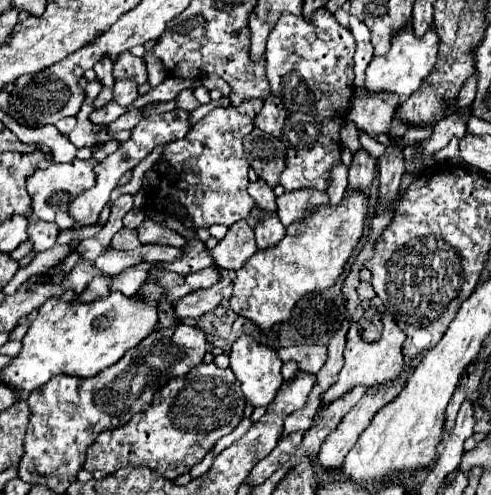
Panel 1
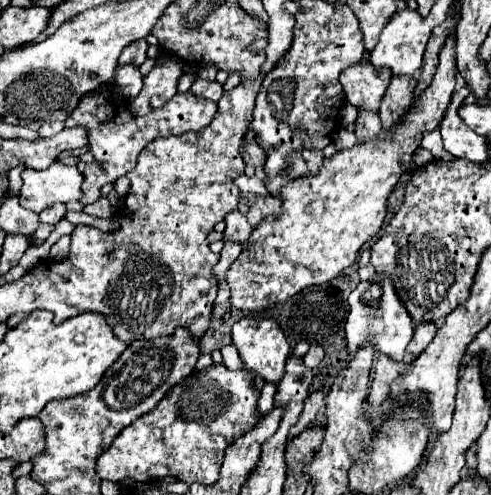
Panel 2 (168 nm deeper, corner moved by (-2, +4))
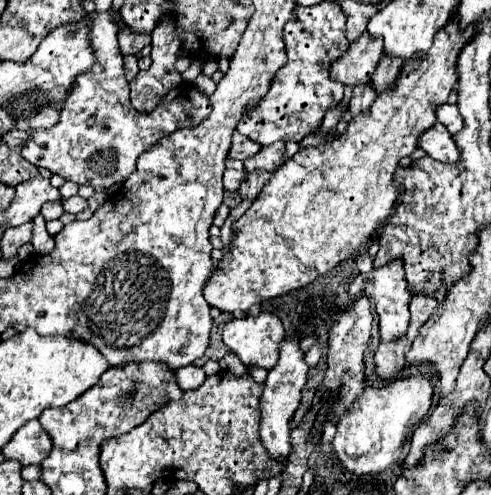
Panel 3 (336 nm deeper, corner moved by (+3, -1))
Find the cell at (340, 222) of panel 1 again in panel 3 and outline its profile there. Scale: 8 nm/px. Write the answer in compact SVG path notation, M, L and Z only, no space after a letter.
M453 12L453 20L449 20L449 24L433 38L433 48L407 60L397 82L377 94L369 112L351 118L345 132L337 134L331 142L299 150L277 168L277 172L273 172L269 184L253 200L251 208L233 224L235 238L223 250L221 262L215 266L203 288L209 306L219 308L221 312L247 312L253 304L261 304L267 298L277 298L311 284L315 278L333 270L339 262L355 256L369 242L369 236L373 236L373 232L393 212L393 202L397 198L393 174L399 160L413 154L417 138L437 122L435 108L447 102L451 88L459 80L457 58L461 48L469 44L469 38L473 38L473 28L461 30L457 12Z

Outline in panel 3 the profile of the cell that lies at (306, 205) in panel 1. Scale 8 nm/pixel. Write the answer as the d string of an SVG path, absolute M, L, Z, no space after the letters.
M275 142L271 146L263 146L261 152L257 152L257 156L253 156L251 160L245 160L243 164L245 164L245 170L249 172L257 168L273 172L283 164L283 154L285 154L285 142Z

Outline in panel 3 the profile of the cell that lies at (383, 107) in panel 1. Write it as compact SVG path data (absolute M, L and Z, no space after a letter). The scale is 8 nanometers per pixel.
M363 32L353 44L349 44L345 56L341 56L341 60L335 60L331 64L329 74L333 80L351 86L371 82L371 76L381 56L383 56L381 40L373 40L369 32Z

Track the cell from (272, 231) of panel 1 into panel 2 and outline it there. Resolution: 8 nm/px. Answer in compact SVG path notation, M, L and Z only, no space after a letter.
M256 197L250 211L248 211L248 221L256 227L258 223L262 223L264 219L268 219L270 215L278 215L282 209L282 199L280 197Z

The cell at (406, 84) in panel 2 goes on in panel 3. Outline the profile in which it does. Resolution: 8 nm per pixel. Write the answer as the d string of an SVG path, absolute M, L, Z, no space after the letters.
M383 54L381 58L381 64L377 64L377 72L373 76L373 86L377 92L383 92L391 86L391 82L399 76L401 72L401 66L403 66L403 60L389 60L389 56Z

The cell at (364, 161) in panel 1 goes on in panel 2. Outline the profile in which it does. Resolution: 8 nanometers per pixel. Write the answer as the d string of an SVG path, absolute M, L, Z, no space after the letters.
M358 111L358 119L356 119L356 139L358 141L372 141L378 139L378 135L382 133L382 123L378 113L372 111Z

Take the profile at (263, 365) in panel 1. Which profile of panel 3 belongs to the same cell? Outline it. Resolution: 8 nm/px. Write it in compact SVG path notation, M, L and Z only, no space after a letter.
M273 312L233 318L223 328L225 346L235 352L243 364L271 370L277 364L277 350L285 338L281 320Z

